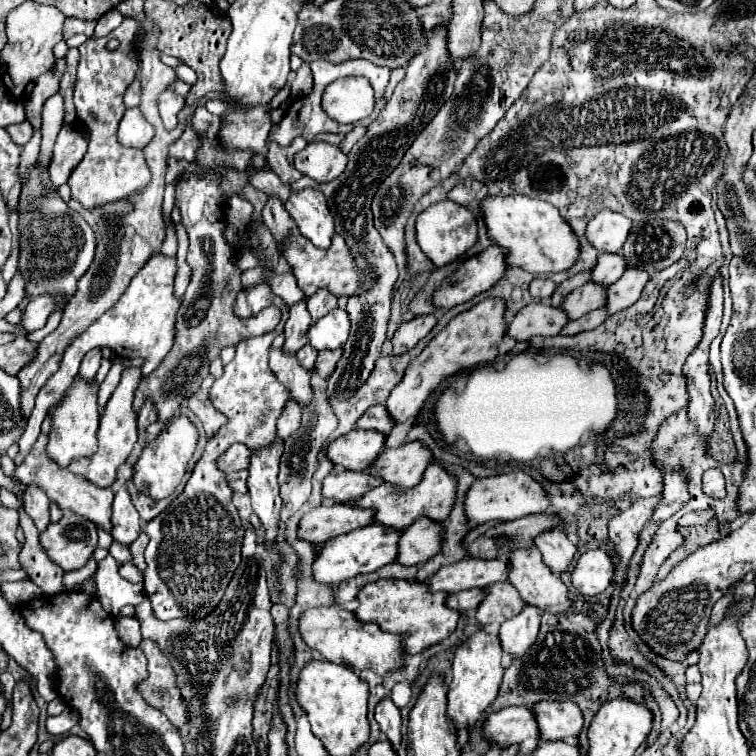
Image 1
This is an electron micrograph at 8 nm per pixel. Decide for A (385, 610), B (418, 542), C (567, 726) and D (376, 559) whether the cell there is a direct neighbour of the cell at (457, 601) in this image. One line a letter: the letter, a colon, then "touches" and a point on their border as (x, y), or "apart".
A: touches (447, 606)
B: apart
C: apart
D: apart

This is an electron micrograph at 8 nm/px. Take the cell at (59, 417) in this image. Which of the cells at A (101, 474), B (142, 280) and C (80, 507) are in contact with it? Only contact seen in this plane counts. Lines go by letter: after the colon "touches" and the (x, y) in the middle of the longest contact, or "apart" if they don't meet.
A: touches (97, 444)
B: touches (61, 396)
C: touches (52, 457)

